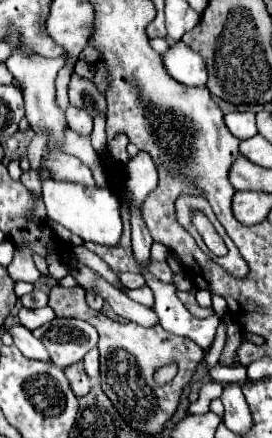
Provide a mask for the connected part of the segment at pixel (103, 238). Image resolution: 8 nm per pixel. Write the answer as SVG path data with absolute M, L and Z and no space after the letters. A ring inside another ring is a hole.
M49 180L43 186L43 202L47 208L47 218L65 226L69 232L77 234L85 242L97 242L97 244L107 244L115 246L121 238L121 212L119 212L119 202L117 196L99 186L83 186L77 182L67 182L67 180Z

